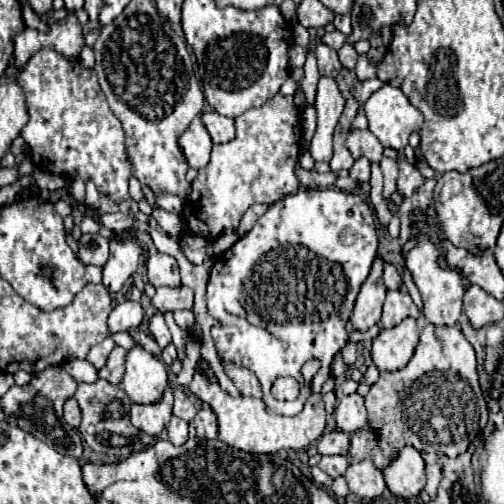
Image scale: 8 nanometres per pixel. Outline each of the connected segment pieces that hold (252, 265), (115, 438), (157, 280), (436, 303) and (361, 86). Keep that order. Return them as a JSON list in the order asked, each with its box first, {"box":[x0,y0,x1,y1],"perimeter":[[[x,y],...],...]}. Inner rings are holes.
[{"box":[207,187,375,413],"perimeter":[[[301,187],[297,193],[275,201],[253,229],[221,253],[211,267],[207,311],[219,321],[217,327],[211,327],[219,361],[251,369],[259,377],[263,401],[273,413],[301,413],[309,397],[301,367],[309,359],[321,361],[321,369],[311,383],[311,391],[319,393],[331,375],[329,367],[335,353],[349,339],[345,323],[351,317],[355,297],[369,275],[375,255],[375,217],[361,195],[335,187]],[[243,319],[253,327],[271,331],[281,347],[255,347],[253,337],[243,337]],[[285,375],[299,381],[299,397],[295,401],[277,401],[271,395],[273,381]]]},{"box":[75,379,153,459],"perimeter":[[[99,379],[91,385],[81,383],[75,393],[75,399],[83,413],[83,421],[79,427],[81,437],[93,451],[103,453],[111,459],[121,459],[121,457],[129,457],[129,453],[137,453],[153,443],[153,437],[149,437],[147,433],[141,433],[139,429],[135,429],[131,425],[131,421],[129,421],[129,403],[131,401],[119,385],[113,385],[105,379]]]},{"box":[147,253,181,287],"perimeter":[[[155,253],[147,259],[147,277],[153,283],[153,287],[181,285],[179,265],[171,255],[165,255],[165,253]]]},{"box":[407,237,465,327],"perimeter":[[[421,237],[417,247],[411,249],[411,253],[407,255],[407,267],[419,287],[421,299],[423,299],[423,317],[437,325],[437,327],[453,327],[459,321],[459,315],[463,311],[463,293],[465,293],[465,285],[463,285],[463,277],[455,271],[455,269],[443,269],[439,265],[439,257],[441,251],[435,247],[435,243],[427,237]]]},{"box":[353,78,383,111],"perimeter":[[[378,78],[358,81],[353,88],[353,95],[359,102],[359,111],[363,109],[367,99],[383,85],[383,82]]]}]

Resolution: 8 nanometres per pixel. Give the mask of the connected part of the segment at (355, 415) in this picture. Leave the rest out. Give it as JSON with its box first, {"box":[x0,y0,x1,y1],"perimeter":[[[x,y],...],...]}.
{"box":[335,393,367,433],"perimeter":[[[359,393],[343,395],[335,407],[337,429],[343,433],[353,433],[367,425],[367,411],[363,405],[363,397]]]}

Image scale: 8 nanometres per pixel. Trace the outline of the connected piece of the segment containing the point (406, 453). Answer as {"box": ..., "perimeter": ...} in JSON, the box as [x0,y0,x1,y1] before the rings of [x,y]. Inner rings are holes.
{"box":[383,447,425,497],"perimeter":[[[413,447],[401,449],[397,459],[383,471],[385,483],[395,497],[417,497],[425,487],[425,463]]]}

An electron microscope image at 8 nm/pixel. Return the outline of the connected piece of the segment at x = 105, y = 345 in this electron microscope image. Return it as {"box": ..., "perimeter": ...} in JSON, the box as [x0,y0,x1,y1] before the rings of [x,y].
{"box":[87,337,115,369],"perimeter":[[[105,337],[101,343],[97,343],[97,345],[91,347],[91,351],[89,351],[89,355],[87,355],[87,361],[89,361],[91,365],[95,365],[97,369],[101,369],[101,367],[105,365],[109,353],[113,351],[113,347],[115,347],[115,341],[113,341],[111,337]]]}

